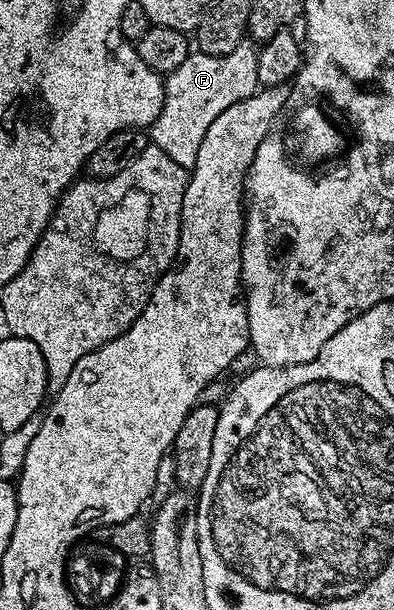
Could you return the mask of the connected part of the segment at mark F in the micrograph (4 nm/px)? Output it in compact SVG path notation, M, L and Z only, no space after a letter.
M244 39L225 56L192 52L172 73L166 76L162 109L150 126L152 144L165 151L179 166L190 169L196 163L201 139L209 126L225 109L258 92L256 44Z

